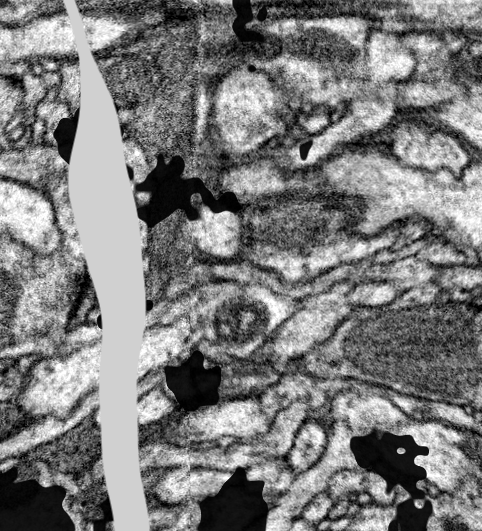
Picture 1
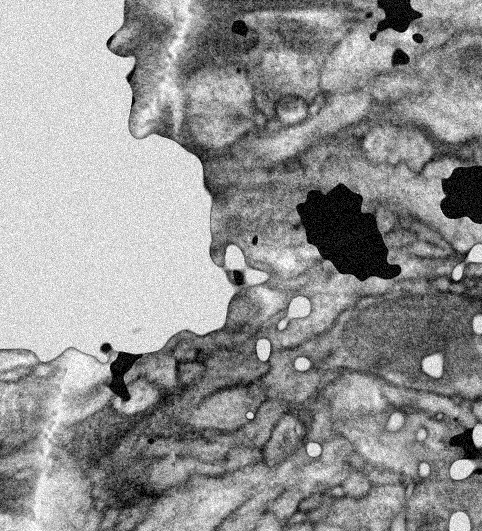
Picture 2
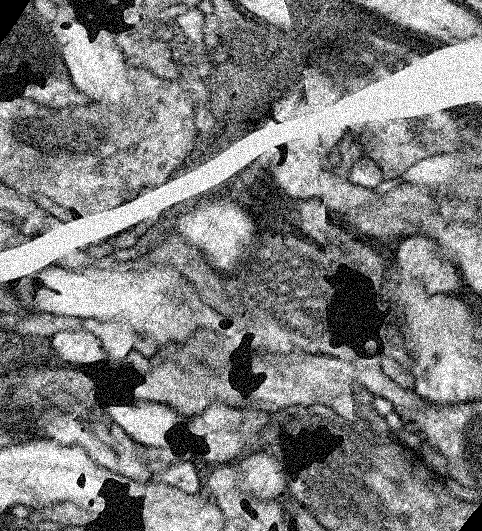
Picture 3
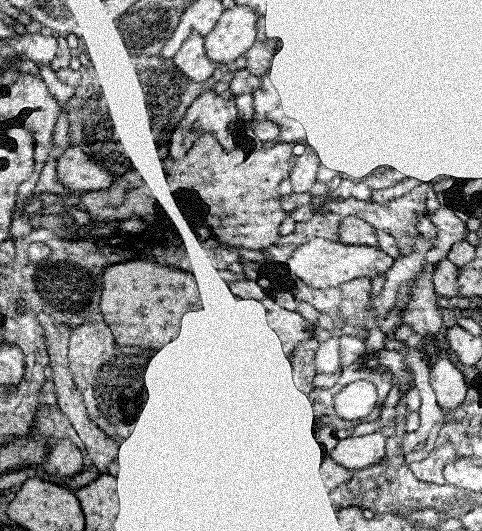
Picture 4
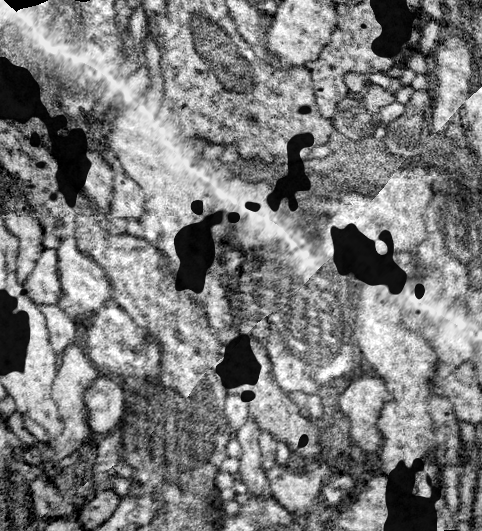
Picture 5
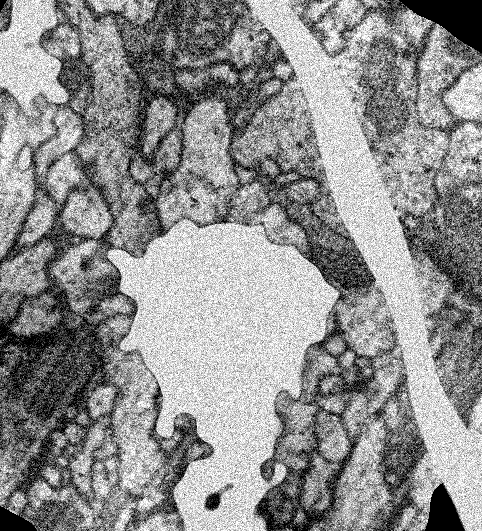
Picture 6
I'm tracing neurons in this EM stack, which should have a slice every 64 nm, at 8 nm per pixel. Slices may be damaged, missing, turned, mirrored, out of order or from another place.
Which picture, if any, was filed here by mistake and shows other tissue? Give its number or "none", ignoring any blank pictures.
4

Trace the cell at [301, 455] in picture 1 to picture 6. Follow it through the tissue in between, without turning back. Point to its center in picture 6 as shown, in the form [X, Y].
[39, 223]

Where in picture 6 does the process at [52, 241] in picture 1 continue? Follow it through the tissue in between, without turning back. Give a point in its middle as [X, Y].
[475, 93]

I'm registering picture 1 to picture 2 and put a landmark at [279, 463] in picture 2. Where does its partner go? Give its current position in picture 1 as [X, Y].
[306, 471]

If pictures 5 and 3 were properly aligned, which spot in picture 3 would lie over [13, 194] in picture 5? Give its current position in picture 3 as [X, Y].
[43, 419]

